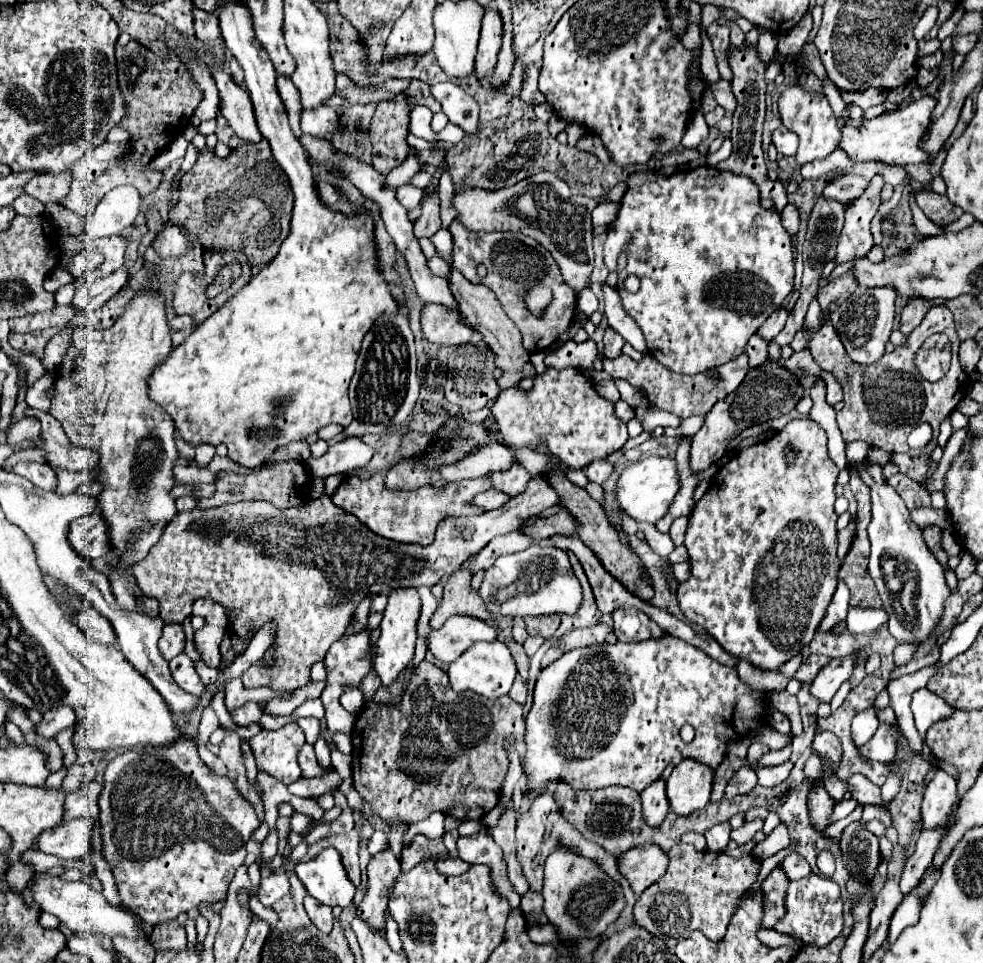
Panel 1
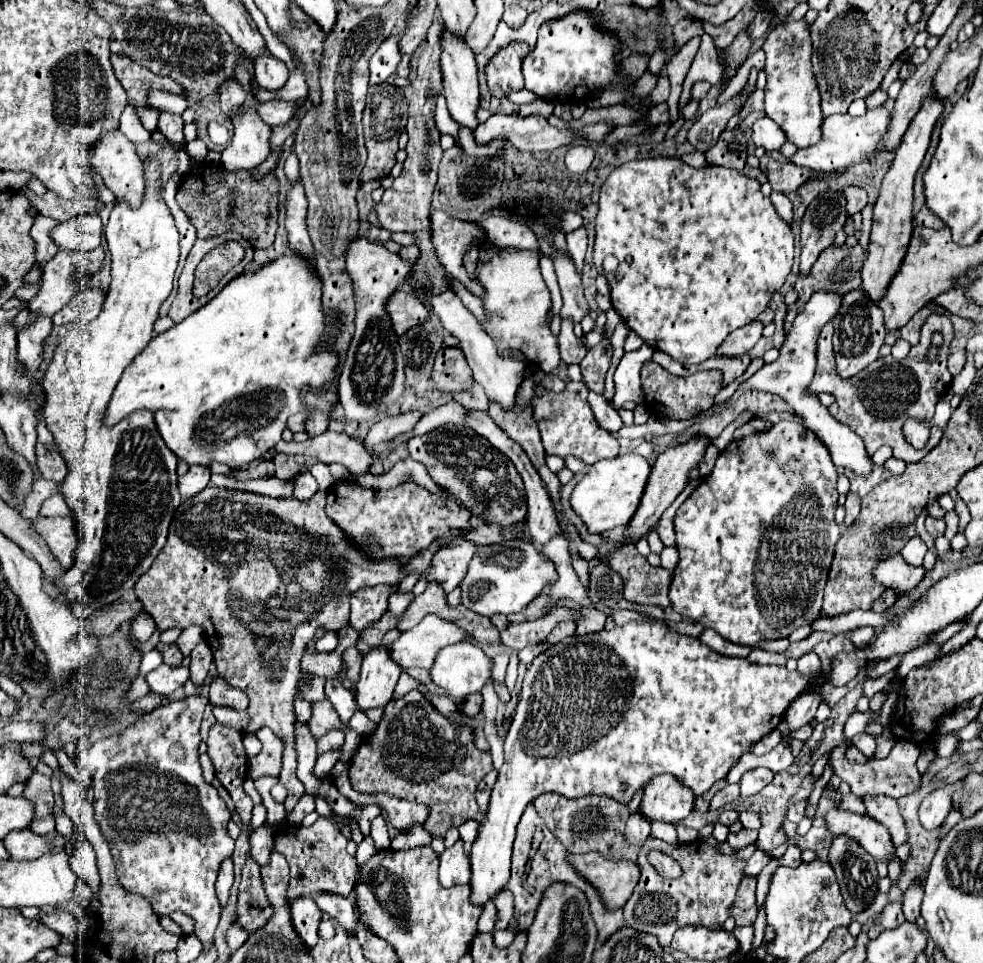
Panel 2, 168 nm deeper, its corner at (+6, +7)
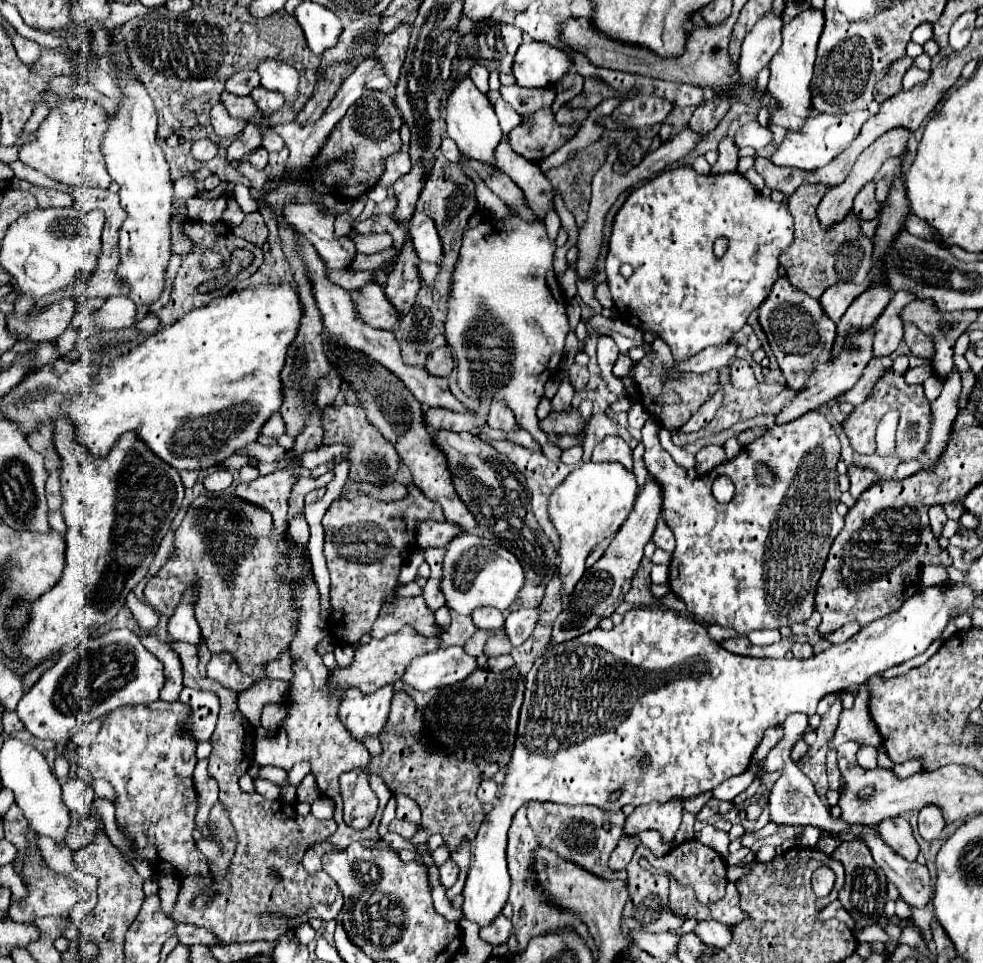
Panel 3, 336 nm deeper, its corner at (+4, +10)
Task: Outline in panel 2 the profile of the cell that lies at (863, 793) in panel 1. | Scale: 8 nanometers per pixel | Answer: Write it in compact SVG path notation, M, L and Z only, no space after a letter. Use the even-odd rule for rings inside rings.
M863 797L863 803L867 807L867 815L877 819L881 825L885 825L891 833L893 845L901 845L907 839L903 817L897 809L897 801L893 797Z

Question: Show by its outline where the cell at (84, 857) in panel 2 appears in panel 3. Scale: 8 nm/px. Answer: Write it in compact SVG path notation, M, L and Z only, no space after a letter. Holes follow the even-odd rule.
M71 778L63 784L63 802L69 808L69 812L75 816L75 820L91 812L93 798L95 798L93 790L87 788L87 782L79 778Z

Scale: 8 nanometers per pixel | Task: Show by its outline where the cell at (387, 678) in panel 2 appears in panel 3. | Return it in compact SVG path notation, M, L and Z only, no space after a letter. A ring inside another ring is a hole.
M383 686L373 694L349 690L339 706L339 718L353 738L363 742L367 736L379 736L387 722L393 686Z

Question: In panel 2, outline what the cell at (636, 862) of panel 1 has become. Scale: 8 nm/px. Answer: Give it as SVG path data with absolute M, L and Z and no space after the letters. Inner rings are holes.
M601 853L571 855L569 861L585 879L589 879L599 889L609 909L617 909L625 905L641 877L637 863L627 859L611 861Z

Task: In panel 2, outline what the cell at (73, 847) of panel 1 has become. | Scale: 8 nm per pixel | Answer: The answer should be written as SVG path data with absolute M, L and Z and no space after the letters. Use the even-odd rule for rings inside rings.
M29 827L21 831L11 831L3 843L7 845L7 851L11 853L13 861L33 861L47 851L53 849L65 849L67 837L63 837L59 831L51 831L47 835L37 835Z

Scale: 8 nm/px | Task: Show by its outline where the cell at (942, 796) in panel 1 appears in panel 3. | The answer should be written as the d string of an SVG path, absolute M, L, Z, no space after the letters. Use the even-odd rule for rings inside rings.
M925 806L917 816L917 830L923 840L939 838L943 826L945 826L945 820L941 816L941 810L937 810L937 806Z

